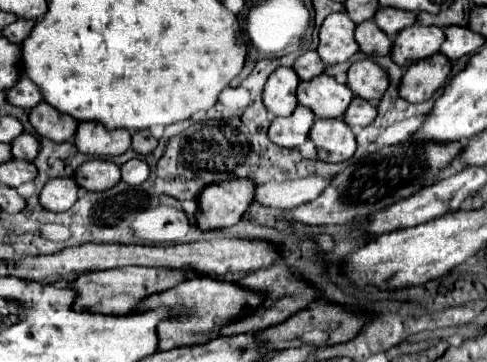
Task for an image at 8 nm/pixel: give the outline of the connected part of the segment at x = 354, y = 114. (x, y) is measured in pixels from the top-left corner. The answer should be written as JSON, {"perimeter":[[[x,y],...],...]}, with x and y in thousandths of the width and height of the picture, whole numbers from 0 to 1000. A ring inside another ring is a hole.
{"perimeter":[[[725,271],[725,282],[717,287],[717,298],[704,315],[704,337],[725,365],[733,365],[733,359],[758,348],[770,331],[770,320],[774,320],[774,298],[766,287],[758,287],[758,282],[741,276],[741,271]]]}

